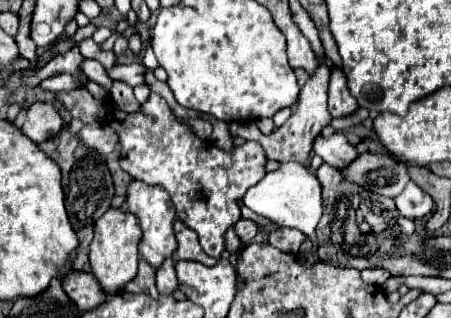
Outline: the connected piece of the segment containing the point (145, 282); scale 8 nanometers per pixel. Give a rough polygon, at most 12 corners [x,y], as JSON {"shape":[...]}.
{"shape":[[139,261],[139,273],[125,285],[129,293],[147,293],[159,299],[155,267]]}

